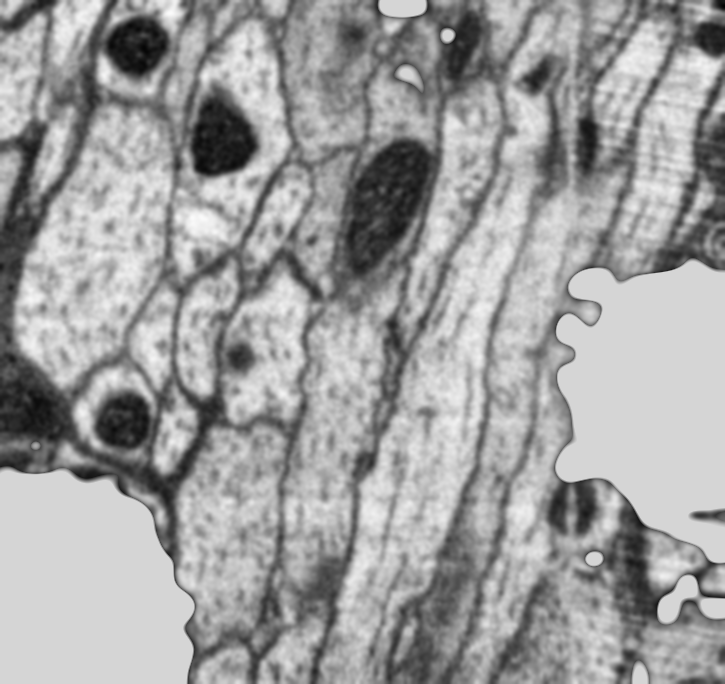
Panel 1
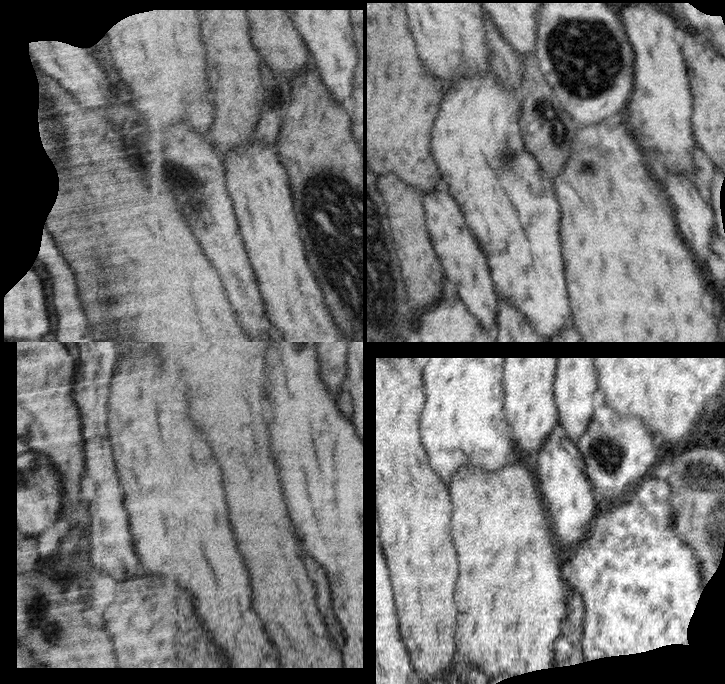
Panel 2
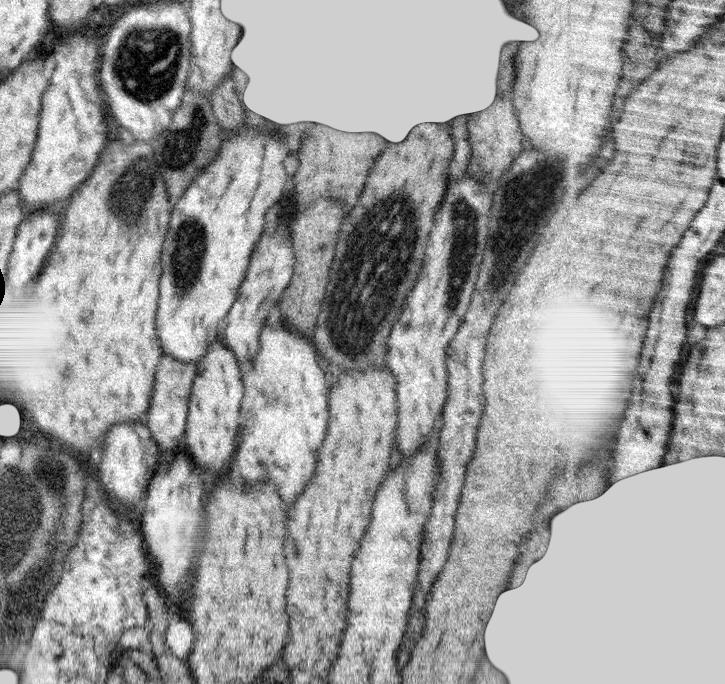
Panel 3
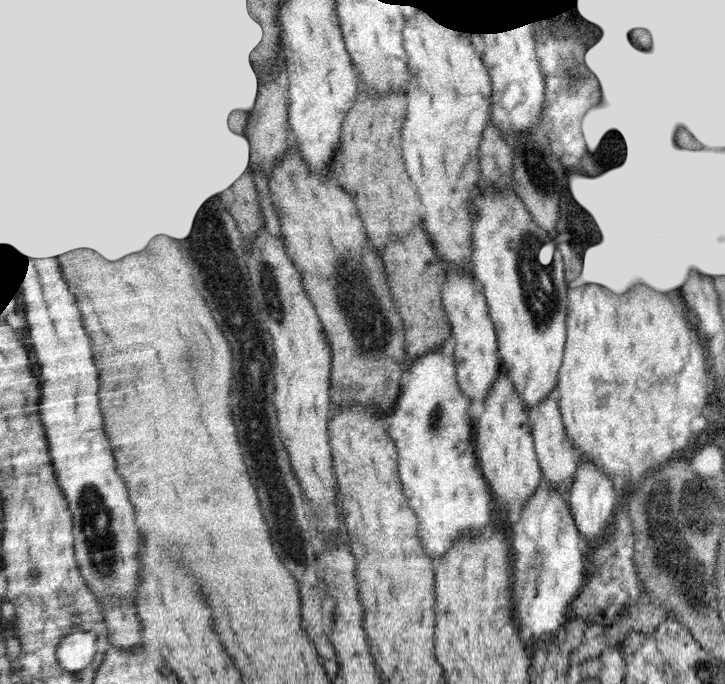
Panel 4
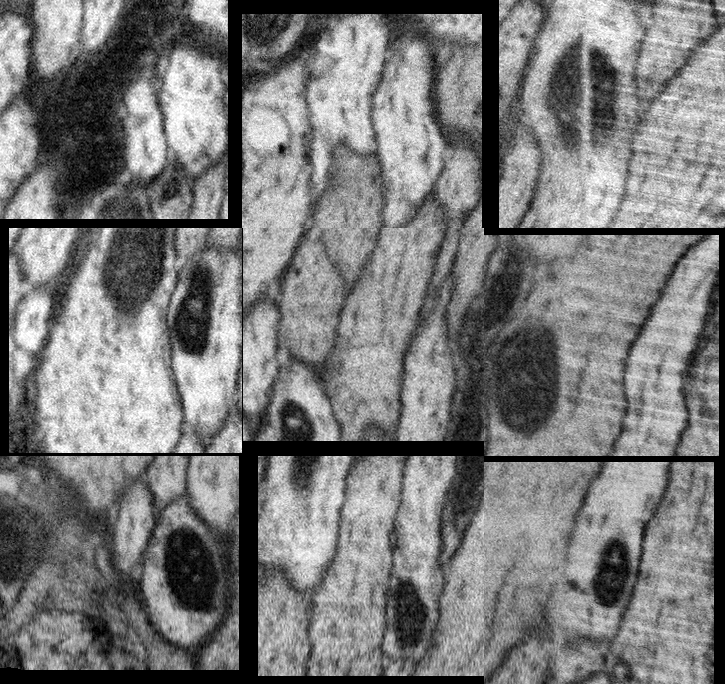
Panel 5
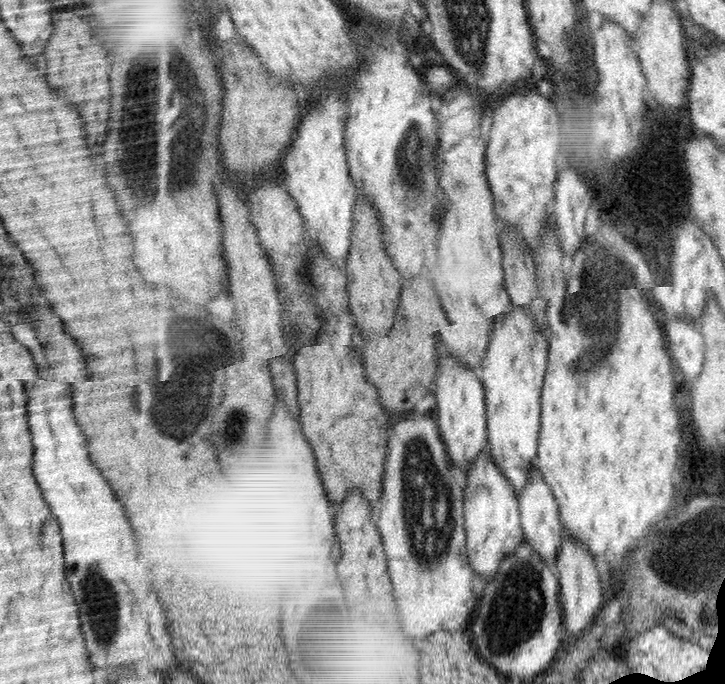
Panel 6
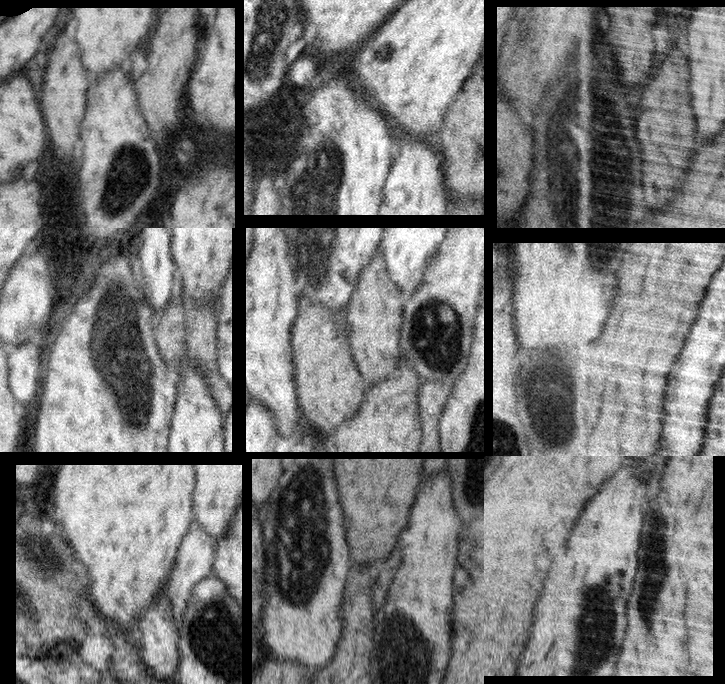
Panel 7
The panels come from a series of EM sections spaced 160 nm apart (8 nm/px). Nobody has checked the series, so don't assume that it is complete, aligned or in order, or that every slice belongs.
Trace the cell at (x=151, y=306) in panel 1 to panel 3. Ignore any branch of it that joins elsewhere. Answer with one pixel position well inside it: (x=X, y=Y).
(x=172, y=389)

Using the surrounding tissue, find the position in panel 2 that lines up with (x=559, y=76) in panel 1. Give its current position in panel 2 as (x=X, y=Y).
(x=168, y=86)

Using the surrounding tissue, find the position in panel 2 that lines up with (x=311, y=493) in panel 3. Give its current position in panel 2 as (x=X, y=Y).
(x=426, y=509)

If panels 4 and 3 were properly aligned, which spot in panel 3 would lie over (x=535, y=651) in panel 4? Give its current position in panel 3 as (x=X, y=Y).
(x=189, y=651)

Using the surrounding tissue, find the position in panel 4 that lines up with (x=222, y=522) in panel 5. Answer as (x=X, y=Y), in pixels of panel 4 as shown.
(x=499, y=537)

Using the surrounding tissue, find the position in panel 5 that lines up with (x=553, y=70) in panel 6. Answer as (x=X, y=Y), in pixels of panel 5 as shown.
(x=166, y=61)

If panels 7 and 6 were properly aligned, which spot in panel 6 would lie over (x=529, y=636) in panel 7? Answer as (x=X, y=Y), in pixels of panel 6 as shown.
(x=173, y=646)

